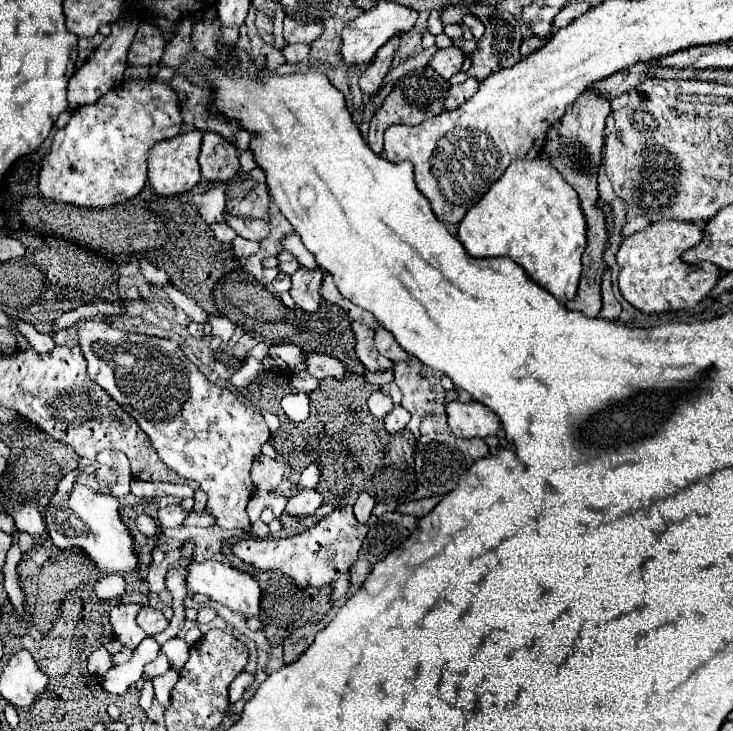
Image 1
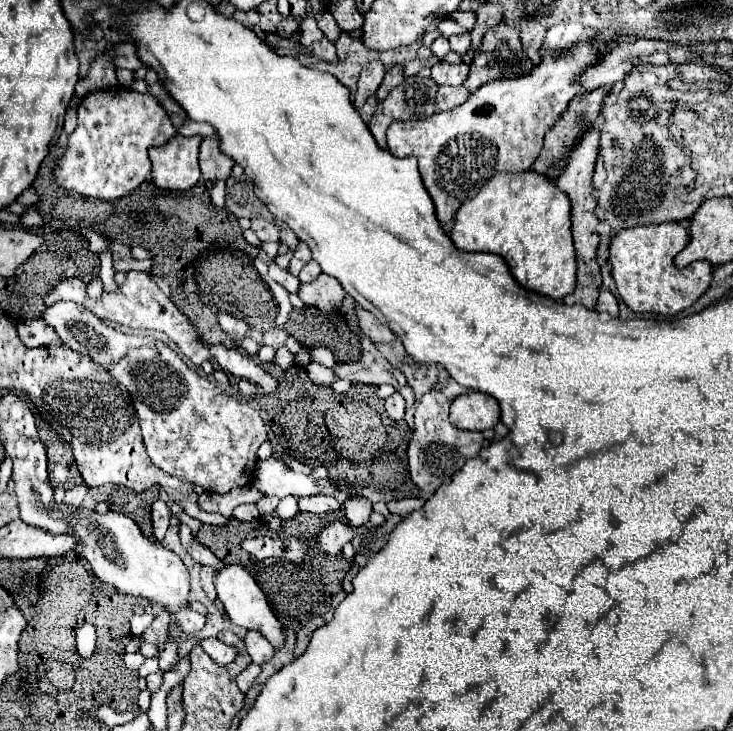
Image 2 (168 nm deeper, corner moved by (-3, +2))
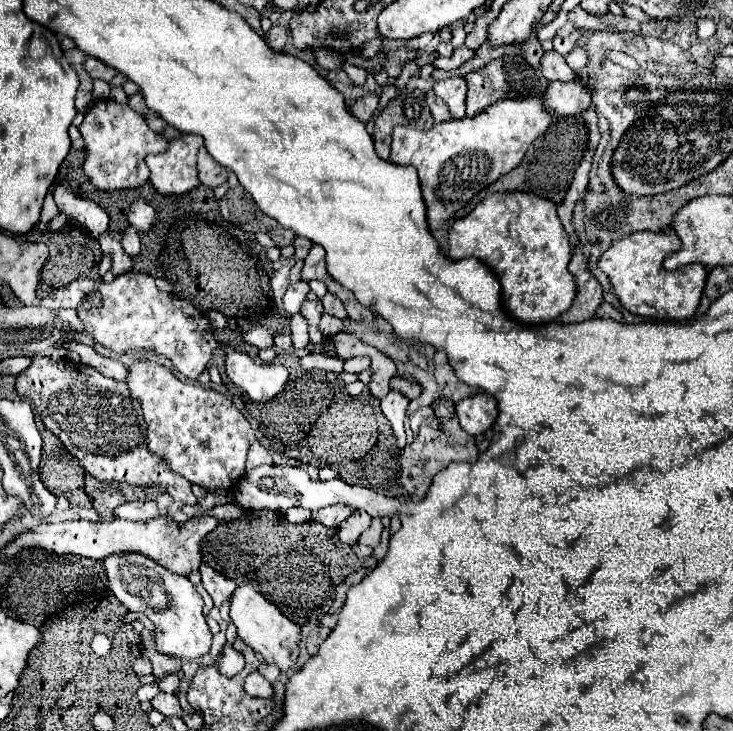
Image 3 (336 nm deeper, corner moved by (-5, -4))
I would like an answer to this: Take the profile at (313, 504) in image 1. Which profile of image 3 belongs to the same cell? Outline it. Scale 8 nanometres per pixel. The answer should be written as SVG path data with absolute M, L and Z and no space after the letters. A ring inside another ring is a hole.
M338 504L338 506L330 506L330 508L320 508L316 512L312 512L312 518L320 524L324 524L326 528L338 528L348 516L352 514L352 508Z

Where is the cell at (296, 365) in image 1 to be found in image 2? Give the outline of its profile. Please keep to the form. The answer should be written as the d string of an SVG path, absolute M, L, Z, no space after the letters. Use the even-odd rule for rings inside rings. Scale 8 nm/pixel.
M316 346L316 348L306 348L306 350L308 350L312 362L318 362L318 364L322 364L326 368L332 368L336 364L336 360L334 360L334 356L332 356L332 352L328 348Z

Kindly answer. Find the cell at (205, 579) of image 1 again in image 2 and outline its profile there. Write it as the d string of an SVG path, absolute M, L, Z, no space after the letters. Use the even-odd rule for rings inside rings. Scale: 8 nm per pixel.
M232 564L232 566L226 566L222 570L216 572L214 576L214 588L218 592L218 598L220 602L224 604L226 608L226 614L230 616L230 620L246 630L260 630L274 648L282 646L284 644L284 634L282 634L282 624L278 624L274 612L270 610L268 602L266 602L266 596L264 592L260 590L260 586L256 584L256 580L250 576L250 572L238 564Z

